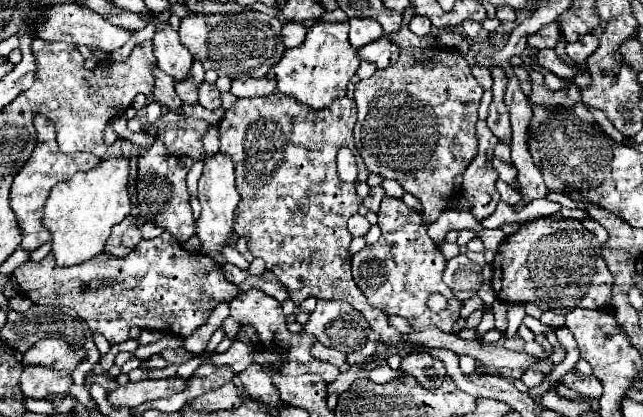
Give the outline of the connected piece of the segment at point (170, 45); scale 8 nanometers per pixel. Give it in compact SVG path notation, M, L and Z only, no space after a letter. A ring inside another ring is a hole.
M158 24L158 32L154 36L154 56L158 68L172 76L174 80L186 80L192 68L192 56L182 46L178 32L168 24Z

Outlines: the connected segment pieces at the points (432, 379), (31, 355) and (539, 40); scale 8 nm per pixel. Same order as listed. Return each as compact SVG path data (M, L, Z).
M410 352L402 358L400 366L406 374L414 376L418 382L422 382L428 388L436 388L442 384L442 378L446 376L444 364L440 360L434 360L428 352Z
M44 338L24 352L22 364L72 372L84 358L84 350L72 350L62 338Z
M550 22L550 24L546 24L544 28L540 28L536 34L532 34L528 38L528 46L538 48L538 50L542 50L542 48L556 48L560 38L562 38L560 26L556 22Z

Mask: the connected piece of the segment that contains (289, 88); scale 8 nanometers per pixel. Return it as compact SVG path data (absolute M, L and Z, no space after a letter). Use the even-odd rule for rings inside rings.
M316 22L308 28L306 40L298 48L286 50L280 62L270 68L266 78L274 78L276 90L294 98L298 104L322 110L336 98L346 96L346 86L358 66L360 60L354 56L354 46L348 42L348 24Z

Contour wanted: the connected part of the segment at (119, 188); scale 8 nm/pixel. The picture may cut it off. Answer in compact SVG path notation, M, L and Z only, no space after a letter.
M112 154L88 172L78 172L70 180L52 188L44 206L44 228L52 234L52 256L58 266L74 266L104 250L104 244L112 232L112 226L122 222L130 214L128 182L128 158L124 154Z

